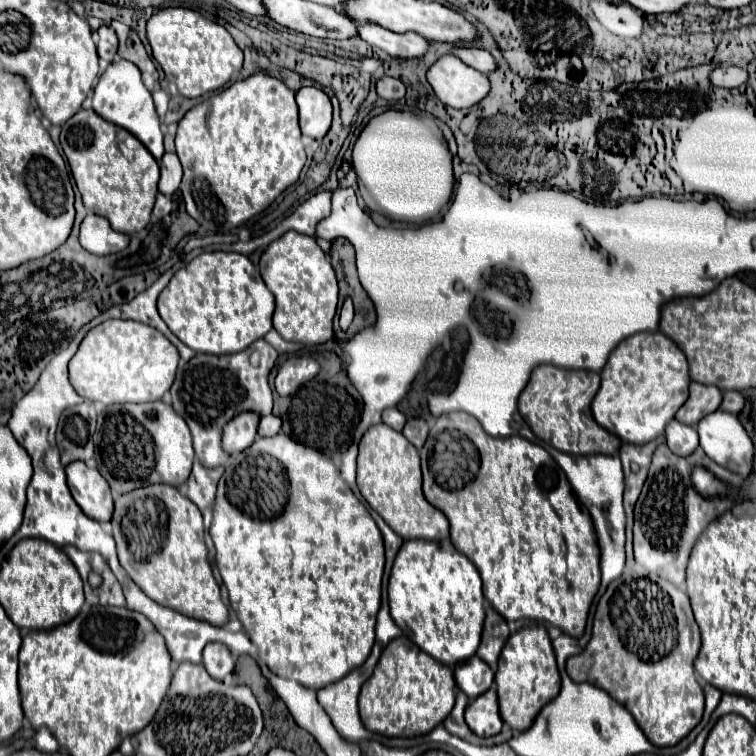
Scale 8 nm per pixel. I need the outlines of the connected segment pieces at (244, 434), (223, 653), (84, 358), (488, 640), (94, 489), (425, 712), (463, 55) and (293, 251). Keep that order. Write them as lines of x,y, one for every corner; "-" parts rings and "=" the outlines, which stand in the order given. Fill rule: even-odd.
238,414
236,418
232,418
232,422
228,422
222,430
224,452
240,454
242,450
246,450
254,442
256,430
258,430
256,414
=
208,644
202,654
202,664
214,680
224,680
234,670
234,658
224,644
=
106,320
94,326
70,360
70,382
74,390
92,402
124,404
160,400
174,382
178,350
158,330
136,320
=
486,602
486,620
484,620
484,630
482,630
482,642
478,648
478,656
496,670
496,660
500,656
500,650
510,636
506,620
=
72,462
66,466
68,488
82,512
98,522
108,522
112,516
112,494
108,482
96,468
88,468
84,462
=
394,638
384,650
372,672
364,682
358,698
360,718
370,732
384,736
422,736
436,728
454,706
454,678
452,670
432,656
424,654
410,638
=
452,44
450,52
456,58
460,58
464,64
468,64
468,66
484,72
484,74
488,74
488,72
492,72
492,68
496,68
496,62
490,56
490,52
486,52
482,48
464,48
464,46
454,46
=
296,232
282,234
262,254
260,274
276,298
274,328
284,340
322,344
334,336
332,322
336,316
338,282
330,258
322,252
312,236
302,236

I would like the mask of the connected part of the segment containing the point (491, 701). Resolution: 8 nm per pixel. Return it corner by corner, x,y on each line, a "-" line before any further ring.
494,686
466,706
464,718
466,718
466,724
470,726
470,730
478,736
488,738
488,736
494,736
500,732
502,718
498,714
498,698
496,698

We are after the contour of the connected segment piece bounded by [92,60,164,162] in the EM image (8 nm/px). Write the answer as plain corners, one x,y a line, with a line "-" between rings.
128,60
112,62
104,70
104,74
100,76
100,80
98,80
96,88
94,88
92,108
104,120
108,120
108,122
112,122
116,126
122,126
124,130
130,130
130,134
134,134
150,150
150,154
156,158
156,162
160,162
160,158
164,154
164,144
162,144
164,136
162,136
162,130
160,130
158,114
156,114
150,92
142,84
140,70
136,66
132,66
132,62
128,62

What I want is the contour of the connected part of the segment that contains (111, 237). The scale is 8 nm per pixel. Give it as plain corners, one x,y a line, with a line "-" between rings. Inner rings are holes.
88,214
80,224
80,244
92,254
98,256
114,254
124,250
128,242
130,242
128,234
120,234
112,230
110,222
96,214

